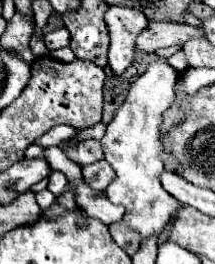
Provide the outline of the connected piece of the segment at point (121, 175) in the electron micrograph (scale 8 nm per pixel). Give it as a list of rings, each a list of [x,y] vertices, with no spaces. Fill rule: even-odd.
[[[159,55],[157,61],[153,61],[147,71],[131,85],[125,103],[117,109],[113,121],[107,125],[107,131],[101,139],[103,159],[117,173],[115,181],[105,189],[105,193],[115,205],[123,205],[127,209],[123,217],[125,223],[129,223],[129,227],[137,227],[143,239],[151,237],[153,233],[161,233],[171,213],[179,207],[179,203],[159,183],[159,173],[165,167],[159,159],[161,143],[157,135],[157,123],[161,123],[161,113],[175,101],[177,77],[179,75],[169,65],[167,57]]]

